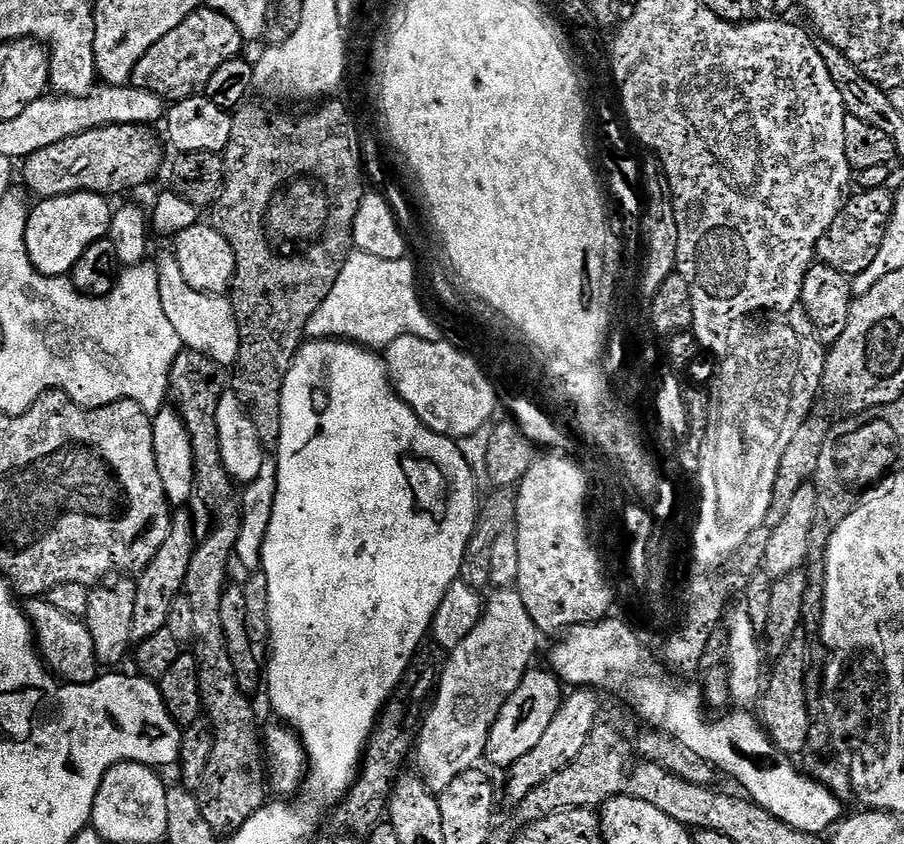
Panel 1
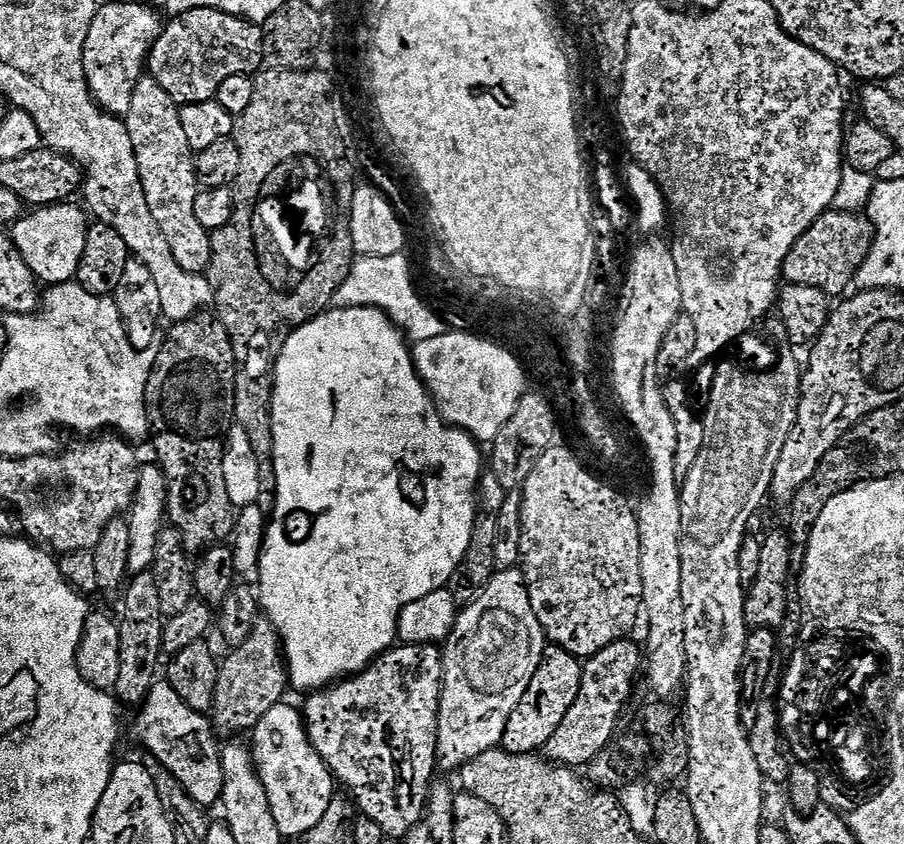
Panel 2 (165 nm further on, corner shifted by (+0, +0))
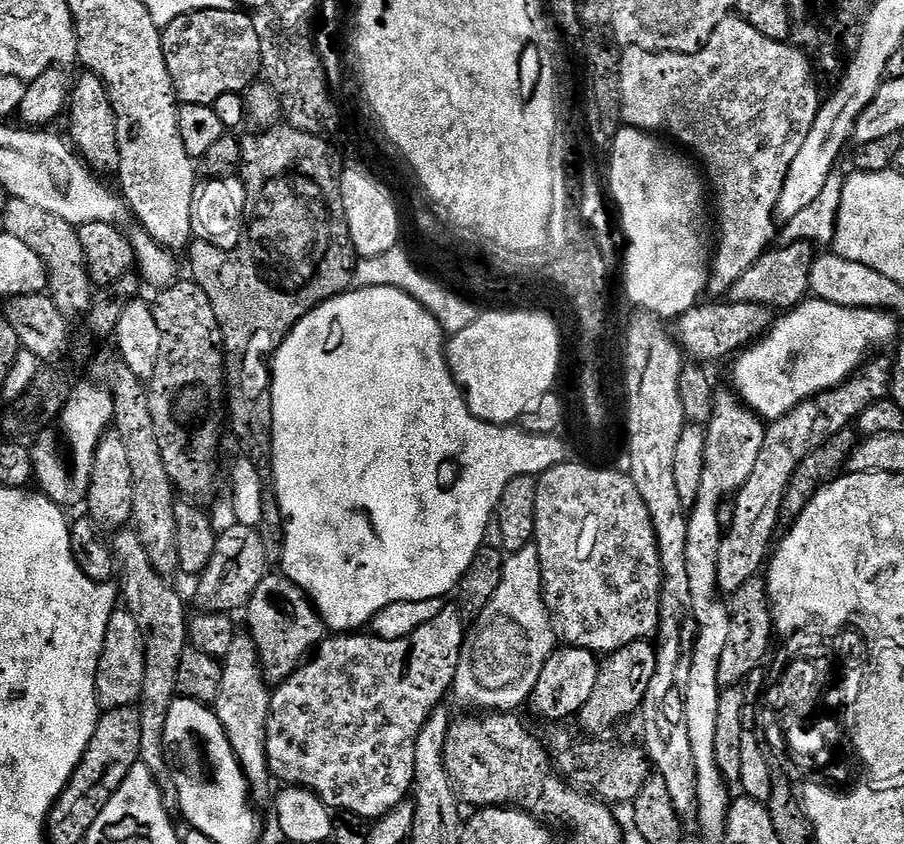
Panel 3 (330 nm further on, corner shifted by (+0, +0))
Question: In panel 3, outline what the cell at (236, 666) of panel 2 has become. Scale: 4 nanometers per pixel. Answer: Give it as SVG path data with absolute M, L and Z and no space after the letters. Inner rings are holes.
M269 574L262 578L262 582L258 582L258 590L254 590L250 598L246 615L247 635L251 636L256 647L264 679L272 686L279 686L292 677L326 636L326 629L308 597L283 574Z

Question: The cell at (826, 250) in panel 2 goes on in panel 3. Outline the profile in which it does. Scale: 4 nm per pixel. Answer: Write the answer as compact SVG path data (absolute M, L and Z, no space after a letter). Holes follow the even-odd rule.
M806 241L785 244L778 248L777 252L763 252L758 262L754 262L754 266L750 266L750 270L746 270L742 278L738 278L730 293L735 303L761 304L773 310L791 310L804 303L810 292L811 266L817 258L817 249Z

